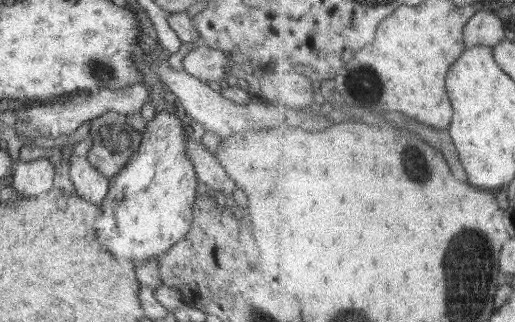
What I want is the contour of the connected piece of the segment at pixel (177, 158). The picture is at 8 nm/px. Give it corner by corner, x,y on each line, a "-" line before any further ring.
167,109
158,112
146,124
140,146
128,163
115,176
109,178
110,187
102,201
102,214
94,222
94,227
100,243
114,257
128,257
142,263
150,257
156,258
165,254
190,231
198,179
194,171
194,161
188,159
185,151
185,132
188,129
176,113
169,113

